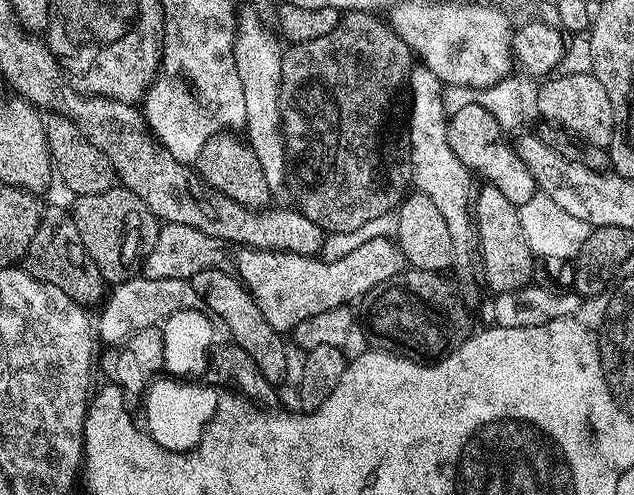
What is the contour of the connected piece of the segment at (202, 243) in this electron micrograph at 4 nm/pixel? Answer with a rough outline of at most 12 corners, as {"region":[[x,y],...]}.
{"region":[[165,223],[147,279],[223,271],[285,335],[407,268],[369,237],[334,261]]}

